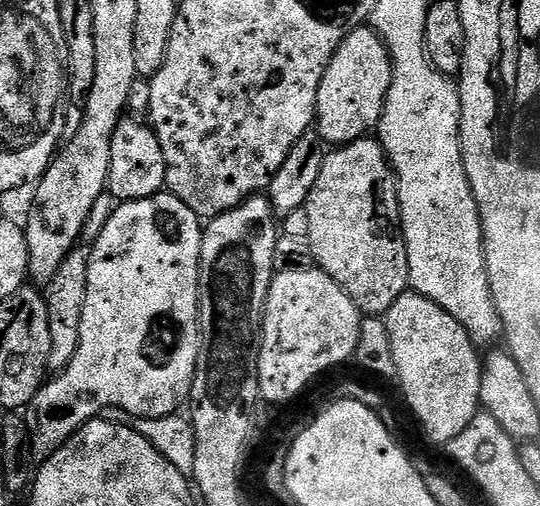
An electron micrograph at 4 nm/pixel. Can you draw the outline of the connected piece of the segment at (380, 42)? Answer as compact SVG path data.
M361 26L351 32L338 46L338 50L330 58L326 66L326 74L318 86L316 99L315 131L319 132L321 140L328 146L343 146L353 144L355 140L363 140L368 132L380 123L380 115L386 102L386 94L392 81L392 59L384 39L371 26Z

